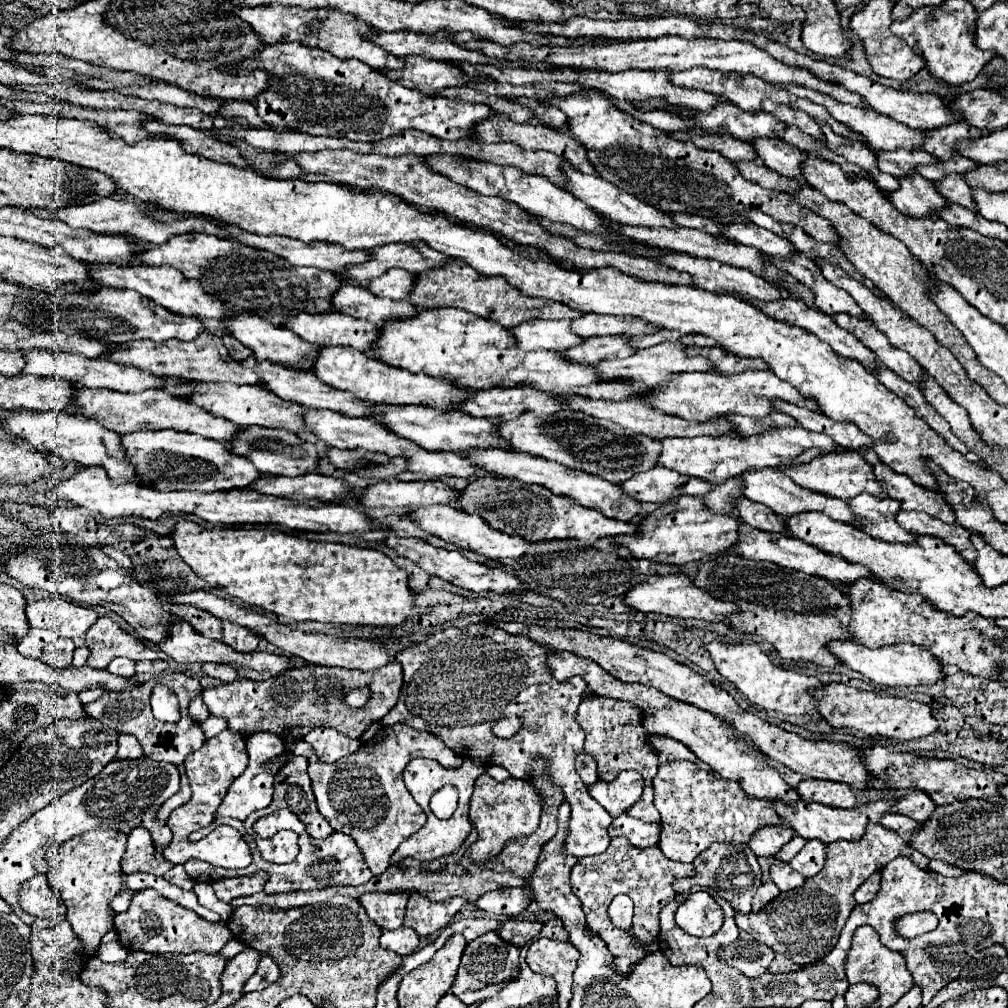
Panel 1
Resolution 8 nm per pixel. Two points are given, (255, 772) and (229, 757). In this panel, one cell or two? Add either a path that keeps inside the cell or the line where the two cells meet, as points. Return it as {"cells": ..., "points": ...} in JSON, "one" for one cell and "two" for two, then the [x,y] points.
{"cells":"two","points":[[216,817],[217,808],[225,799],[231,784],[245,772],[245,768],[249,764],[246,736]]}

